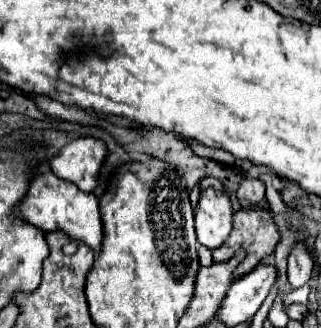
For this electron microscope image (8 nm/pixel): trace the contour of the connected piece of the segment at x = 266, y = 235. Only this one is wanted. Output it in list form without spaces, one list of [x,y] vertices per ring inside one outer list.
[[[241,208],[233,214],[233,230],[229,238],[213,250],[213,262],[229,260],[239,248],[245,250],[245,258],[235,268],[233,276],[241,278],[251,272],[263,258],[273,254],[279,242],[279,232],[273,216],[261,208]]]

